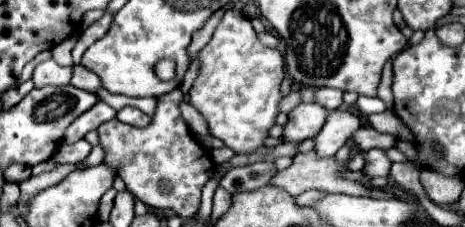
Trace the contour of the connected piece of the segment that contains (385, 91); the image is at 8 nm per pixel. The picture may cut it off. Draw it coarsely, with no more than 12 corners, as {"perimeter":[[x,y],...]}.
{"perimeter":[[392,61],[384,65],[378,97],[388,109],[394,107]]}

